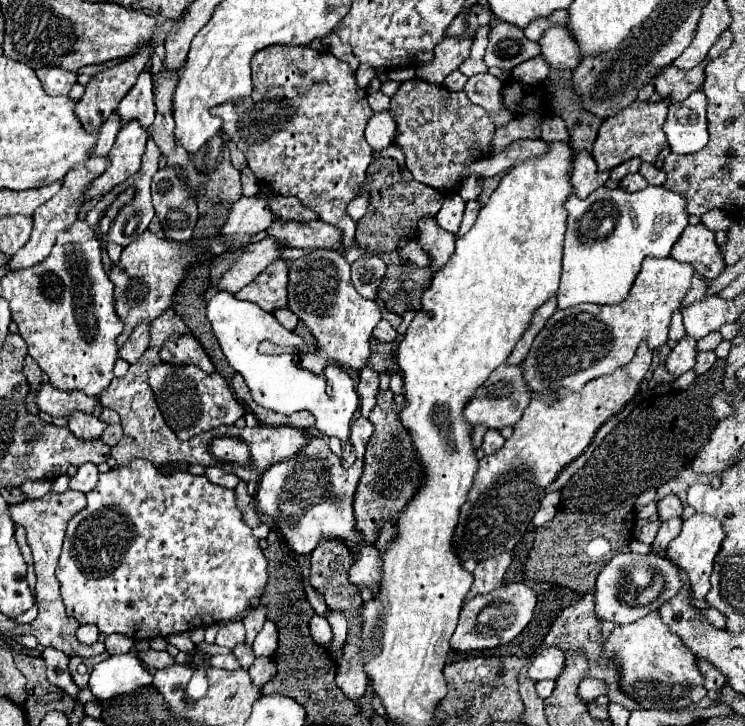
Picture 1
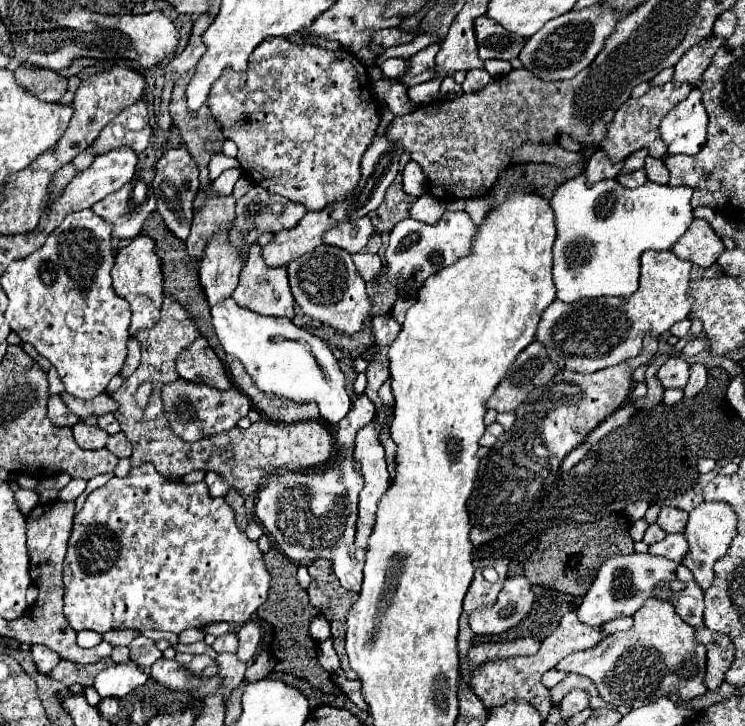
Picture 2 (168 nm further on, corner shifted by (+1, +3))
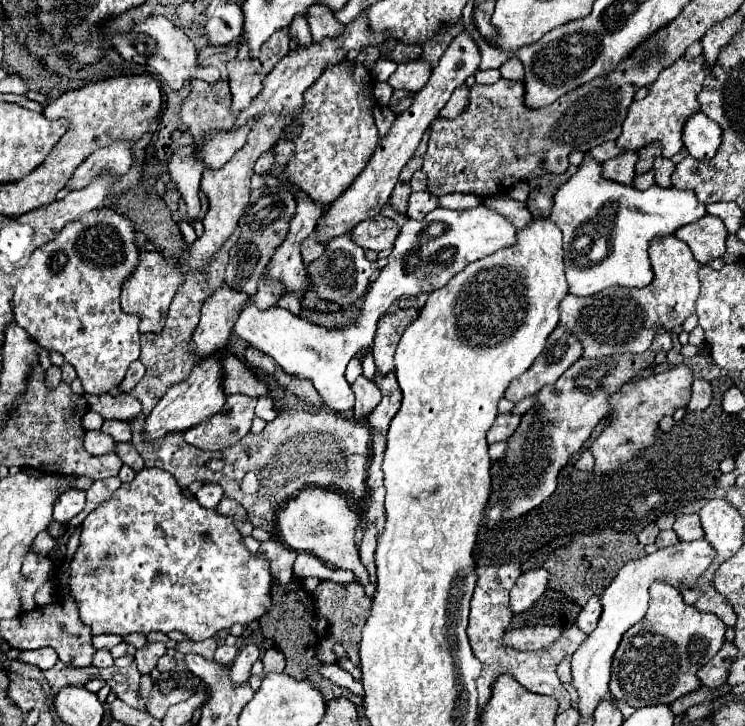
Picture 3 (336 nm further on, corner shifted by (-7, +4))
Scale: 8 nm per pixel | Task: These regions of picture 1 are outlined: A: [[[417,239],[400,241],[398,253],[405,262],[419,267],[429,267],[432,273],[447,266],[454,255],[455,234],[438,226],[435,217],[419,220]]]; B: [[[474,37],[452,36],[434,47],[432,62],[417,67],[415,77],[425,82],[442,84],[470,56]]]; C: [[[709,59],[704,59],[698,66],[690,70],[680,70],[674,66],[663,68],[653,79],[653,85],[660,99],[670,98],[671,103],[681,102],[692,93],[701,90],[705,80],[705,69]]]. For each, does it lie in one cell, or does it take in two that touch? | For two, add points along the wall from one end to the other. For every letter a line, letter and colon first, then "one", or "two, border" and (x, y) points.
A: two, border (417, 239), (421, 249), (428, 256), (429, 266)
B: one
C: one

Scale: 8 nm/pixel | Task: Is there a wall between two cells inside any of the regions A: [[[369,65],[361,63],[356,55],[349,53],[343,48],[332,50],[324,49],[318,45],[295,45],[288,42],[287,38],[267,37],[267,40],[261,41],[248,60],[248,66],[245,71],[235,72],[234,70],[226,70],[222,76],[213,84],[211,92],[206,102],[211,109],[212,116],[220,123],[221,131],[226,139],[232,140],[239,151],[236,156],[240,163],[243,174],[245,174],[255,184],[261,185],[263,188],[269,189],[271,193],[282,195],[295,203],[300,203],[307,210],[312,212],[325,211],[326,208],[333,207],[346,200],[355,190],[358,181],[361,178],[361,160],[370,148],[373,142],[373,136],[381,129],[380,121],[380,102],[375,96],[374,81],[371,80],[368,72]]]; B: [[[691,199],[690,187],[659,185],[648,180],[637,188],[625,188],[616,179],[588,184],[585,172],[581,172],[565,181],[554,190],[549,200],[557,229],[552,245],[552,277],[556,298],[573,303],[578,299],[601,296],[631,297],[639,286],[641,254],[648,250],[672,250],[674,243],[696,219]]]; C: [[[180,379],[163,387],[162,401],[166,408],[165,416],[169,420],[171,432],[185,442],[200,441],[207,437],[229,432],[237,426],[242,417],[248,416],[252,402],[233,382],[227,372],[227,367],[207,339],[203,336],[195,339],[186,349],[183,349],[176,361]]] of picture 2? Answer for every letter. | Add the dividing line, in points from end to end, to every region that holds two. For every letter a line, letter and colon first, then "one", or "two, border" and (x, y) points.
A: one
B: one
C: two, border (180, 378), (185, 378), (192, 382), (202, 382), (220, 390), (233, 387)

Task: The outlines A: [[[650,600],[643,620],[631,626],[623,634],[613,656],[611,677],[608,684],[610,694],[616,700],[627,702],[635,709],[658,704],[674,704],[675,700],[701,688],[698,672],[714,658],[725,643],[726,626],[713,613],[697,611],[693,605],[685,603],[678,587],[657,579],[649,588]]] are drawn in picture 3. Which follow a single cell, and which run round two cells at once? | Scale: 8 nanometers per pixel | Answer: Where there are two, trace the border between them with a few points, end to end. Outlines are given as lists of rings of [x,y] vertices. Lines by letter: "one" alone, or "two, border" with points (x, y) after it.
A: one

